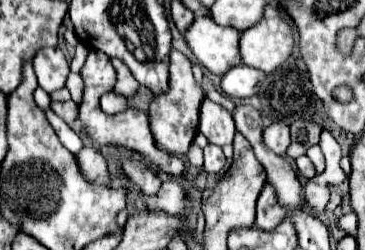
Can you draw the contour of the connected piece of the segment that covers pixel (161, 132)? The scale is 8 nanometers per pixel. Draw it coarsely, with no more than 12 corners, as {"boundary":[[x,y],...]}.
{"boundary":[[171,50],[169,92],[153,98],[155,142],[185,156],[205,98],[185,54]]}

